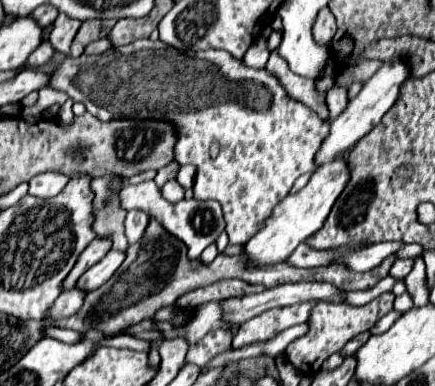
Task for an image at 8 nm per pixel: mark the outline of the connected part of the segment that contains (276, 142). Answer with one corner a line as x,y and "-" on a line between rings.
138,39
130,45
112,47
100,55
80,55
78,59
66,57
50,73
48,85
68,93
72,101
84,103
86,111
100,121
118,117
160,117
172,121
180,131
176,141
176,161
180,165
196,165
194,199
220,201
230,245
244,245
244,241
254,237
262,229
272,209
290,193
292,183
302,173
318,169
314,157
330,133
330,119
320,119
316,111
292,101
276,77
268,75
266,69
250,69
220,49
182,53
170,45
164,45
162,41

